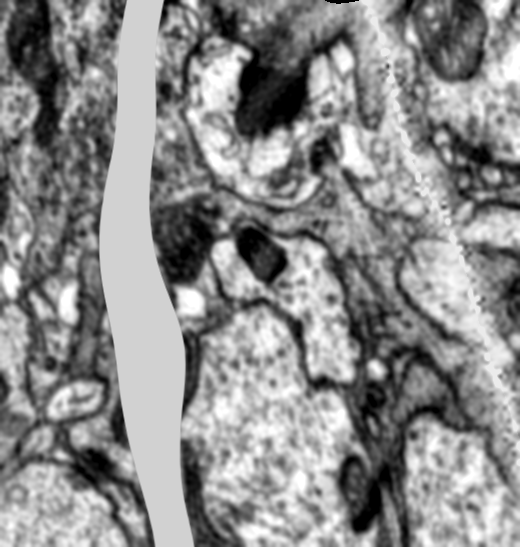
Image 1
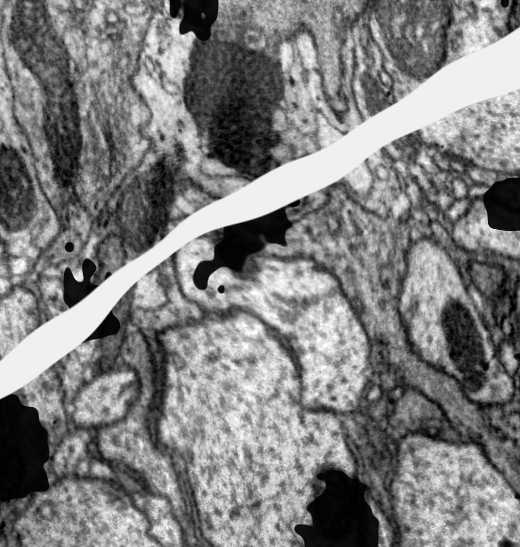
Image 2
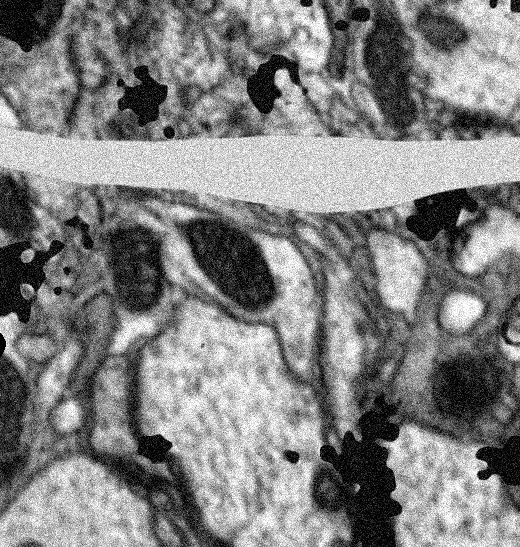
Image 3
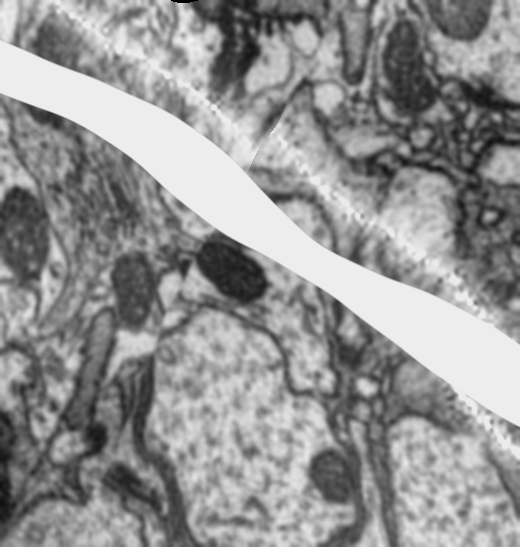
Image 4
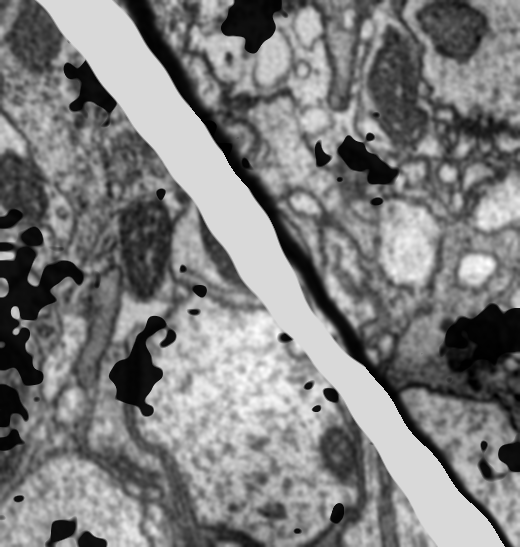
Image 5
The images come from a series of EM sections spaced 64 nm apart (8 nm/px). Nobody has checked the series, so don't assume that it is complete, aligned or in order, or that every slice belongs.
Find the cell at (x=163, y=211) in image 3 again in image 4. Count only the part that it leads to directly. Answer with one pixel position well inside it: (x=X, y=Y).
(x=265, y=286)

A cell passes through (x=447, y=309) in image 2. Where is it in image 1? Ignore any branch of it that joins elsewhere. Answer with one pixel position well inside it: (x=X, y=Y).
(x=448, y=288)

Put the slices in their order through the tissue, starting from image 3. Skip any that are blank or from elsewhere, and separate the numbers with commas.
3, 5, 4, 1, 2

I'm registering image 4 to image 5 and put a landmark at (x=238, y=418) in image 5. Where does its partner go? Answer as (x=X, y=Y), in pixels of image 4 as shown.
(x=239, y=427)

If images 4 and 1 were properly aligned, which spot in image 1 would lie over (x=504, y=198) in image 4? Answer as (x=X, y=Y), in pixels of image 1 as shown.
(x=501, y=258)

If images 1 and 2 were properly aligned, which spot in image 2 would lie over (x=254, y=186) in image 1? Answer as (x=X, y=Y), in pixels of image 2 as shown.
(x=209, y=157)

